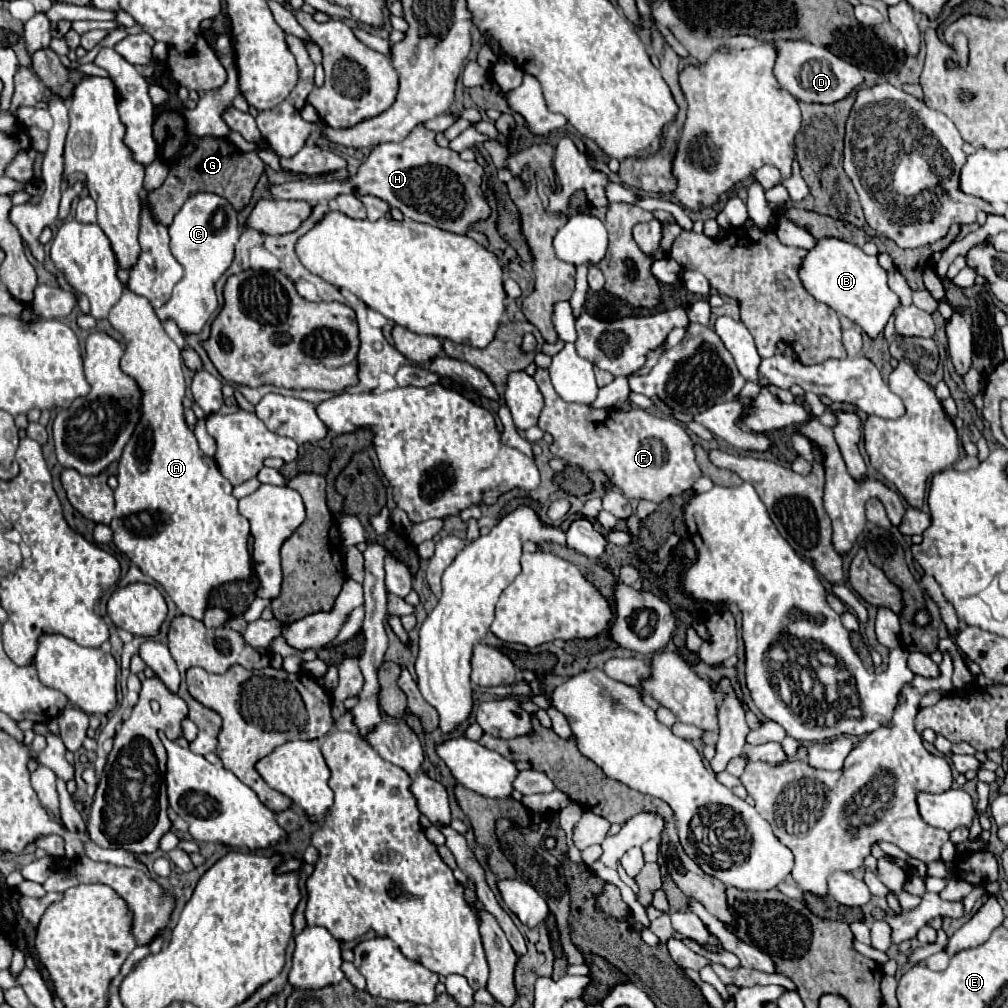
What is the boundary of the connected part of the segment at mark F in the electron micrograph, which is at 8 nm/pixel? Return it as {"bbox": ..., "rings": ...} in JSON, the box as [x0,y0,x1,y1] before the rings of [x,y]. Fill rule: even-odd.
{"bbox":[535,370,701,504],"rings":[[[537,370],[535,382],[543,394],[545,406],[539,416],[539,428],[553,436],[551,452],[563,458],[567,464],[581,466],[585,472],[601,470],[613,474],[613,484],[629,500],[651,500],[661,504],[671,496],[679,496],[693,488],[693,482],[701,478],[699,464],[695,460],[693,440],[683,424],[673,418],[659,418],[641,408],[629,412],[621,410],[595,410],[591,406],[569,404],[555,394],[547,370]]]}

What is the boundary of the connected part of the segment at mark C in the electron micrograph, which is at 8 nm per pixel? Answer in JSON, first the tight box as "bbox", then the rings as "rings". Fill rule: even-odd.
{"bbox":[157,194,241,336],"rings":[[[193,194],[175,214],[169,226],[169,248],[175,260],[183,266],[185,276],[175,284],[171,298],[157,310],[159,320],[173,320],[183,336],[199,334],[211,314],[217,310],[215,282],[225,274],[235,256],[235,244],[241,236],[237,212],[217,194]]]}

